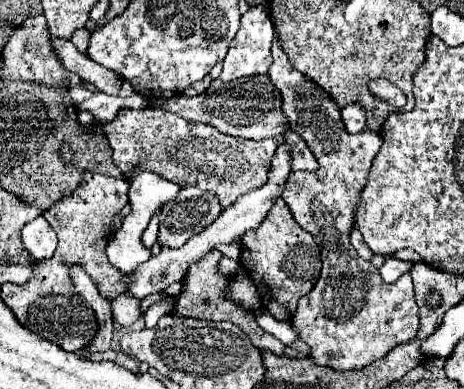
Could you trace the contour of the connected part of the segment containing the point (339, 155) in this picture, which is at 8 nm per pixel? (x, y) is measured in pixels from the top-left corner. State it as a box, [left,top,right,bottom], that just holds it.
[268,34,418,370]

